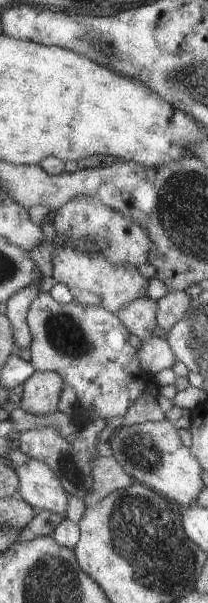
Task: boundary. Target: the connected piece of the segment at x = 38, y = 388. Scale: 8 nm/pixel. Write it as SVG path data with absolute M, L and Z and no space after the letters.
M35 371L21 385L19 408L26 413L43 415L57 410L63 381L57 373Z

